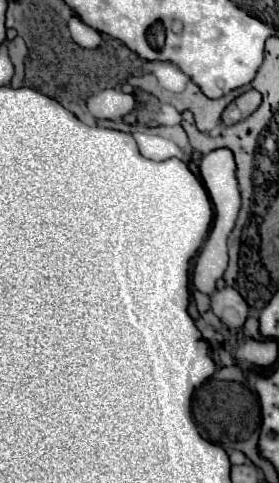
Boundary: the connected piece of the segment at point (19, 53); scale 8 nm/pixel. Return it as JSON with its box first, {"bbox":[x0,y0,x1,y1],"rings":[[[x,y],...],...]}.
{"bbox":[7,37,27,87],"rings":[[[15,37],[13,41],[7,43],[7,49],[9,49],[9,57],[15,65],[15,75],[11,79],[11,85],[13,87],[19,87],[23,83],[23,73],[25,73],[25,67],[23,67],[23,61],[25,61],[25,55],[27,55],[27,45],[21,37]]]}

